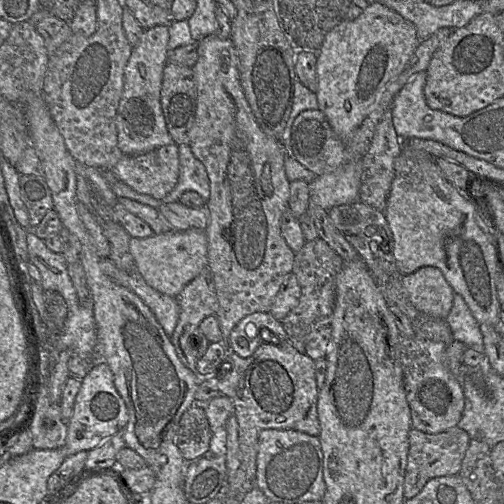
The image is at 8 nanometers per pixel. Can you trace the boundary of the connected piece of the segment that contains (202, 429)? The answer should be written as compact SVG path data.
M194 401L181 416L176 435L176 445L183 458L192 462L210 453L212 436L205 408Z

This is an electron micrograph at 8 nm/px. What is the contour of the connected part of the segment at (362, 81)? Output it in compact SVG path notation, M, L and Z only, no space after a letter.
M378 2L365 8L358 18L343 21L326 35L317 53L318 109L344 143L345 152L344 161L336 170L315 177L310 184L310 200L324 210L328 211L335 206L359 201L362 159L370 145L370 141L361 129L361 124L375 108L386 85L403 72L419 44L415 26Z

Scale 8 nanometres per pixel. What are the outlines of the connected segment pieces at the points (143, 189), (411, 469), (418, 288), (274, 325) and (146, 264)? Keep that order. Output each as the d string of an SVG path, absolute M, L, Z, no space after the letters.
M171 144L137 155L123 155L111 170L103 171L111 171L119 180L136 192L160 200L166 197L176 186L179 168L178 145Z
M457 426L438 434L429 434L411 428L404 478L404 498L411 499L416 496L432 478L458 474L470 440L469 434Z
M423 266L403 276L402 283L417 310L446 319L453 305L454 291L439 269Z
M256 312L241 319L233 328L226 344L228 351L242 358L251 356L264 343L262 329L269 330L279 341L288 339L282 320L275 319L270 312Z
M191 228L169 231L146 238L131 238L130 253L136 272L147 285L170 297L176 297L183 288L207 267L208 242L205 230Z

